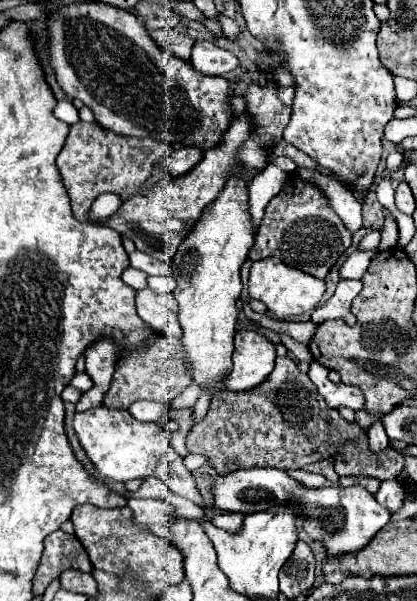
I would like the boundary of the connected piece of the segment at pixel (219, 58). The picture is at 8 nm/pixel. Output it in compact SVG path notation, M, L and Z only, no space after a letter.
M196 40L192 48L192 66L204 74L228 74L240 66L236 54L232 50L220 48L210 40Z

